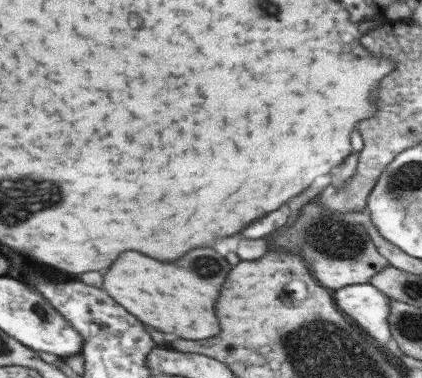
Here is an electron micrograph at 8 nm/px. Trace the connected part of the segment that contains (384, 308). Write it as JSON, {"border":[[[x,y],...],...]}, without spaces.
{"border":[[[371,283],[347,285],[342,289],[336,289],[336,303],[340,303],[340,309],[356,319],[372,339],[378,343],[390,342],[390,329],[388,326],[388,296],[379,289],[372,287]]]}

